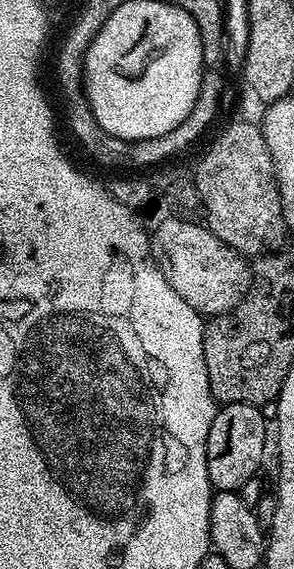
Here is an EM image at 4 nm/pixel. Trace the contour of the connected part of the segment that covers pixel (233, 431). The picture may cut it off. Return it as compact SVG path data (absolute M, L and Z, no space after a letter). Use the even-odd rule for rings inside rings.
M227 403L218 410L211 421L211 429L207 433L207 473L209 484L217 491L240 492L247 480L254 478L261 467L261 458L265 455L265 419L262 408L252 407L246 403Z

